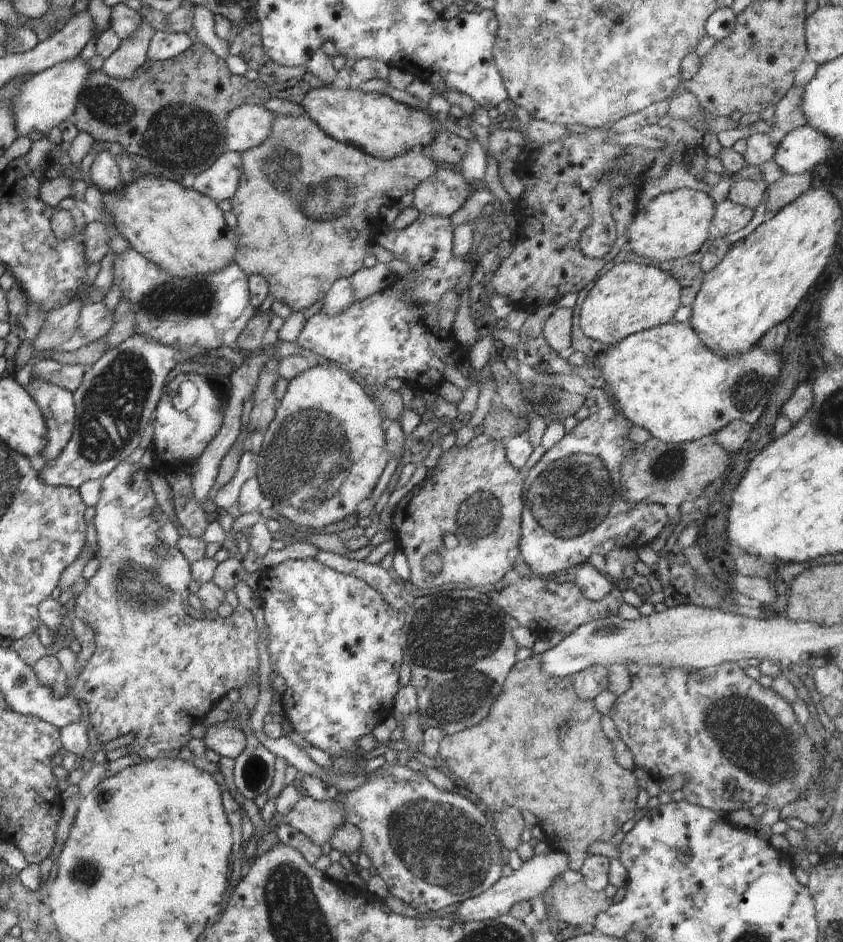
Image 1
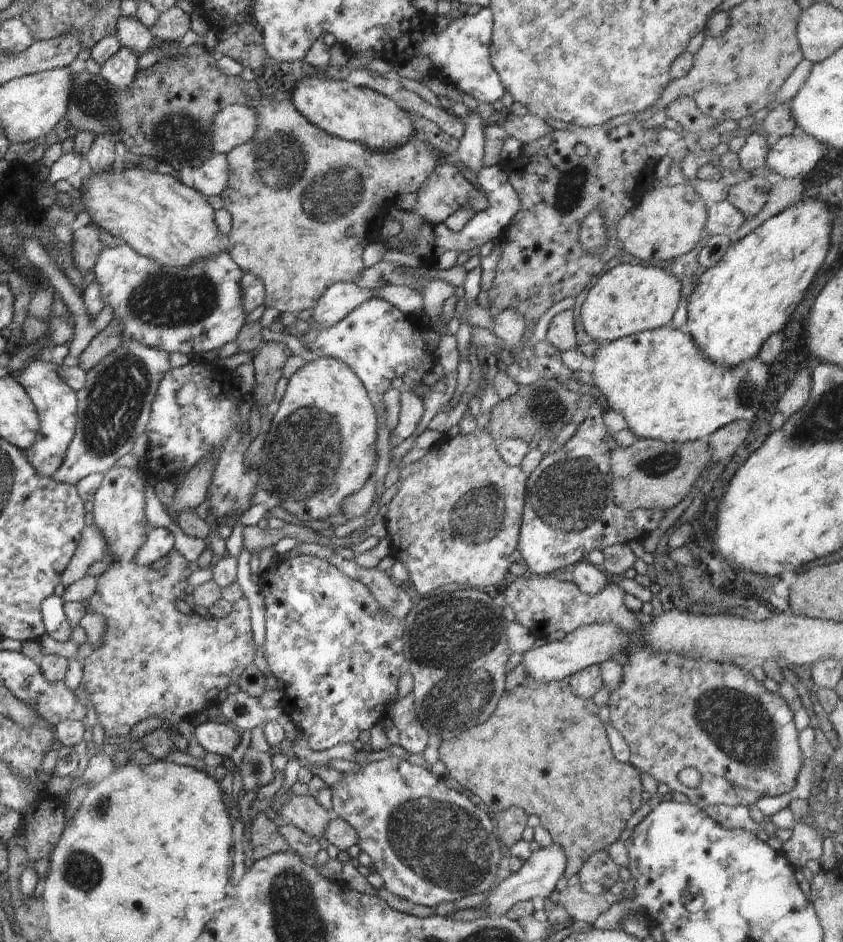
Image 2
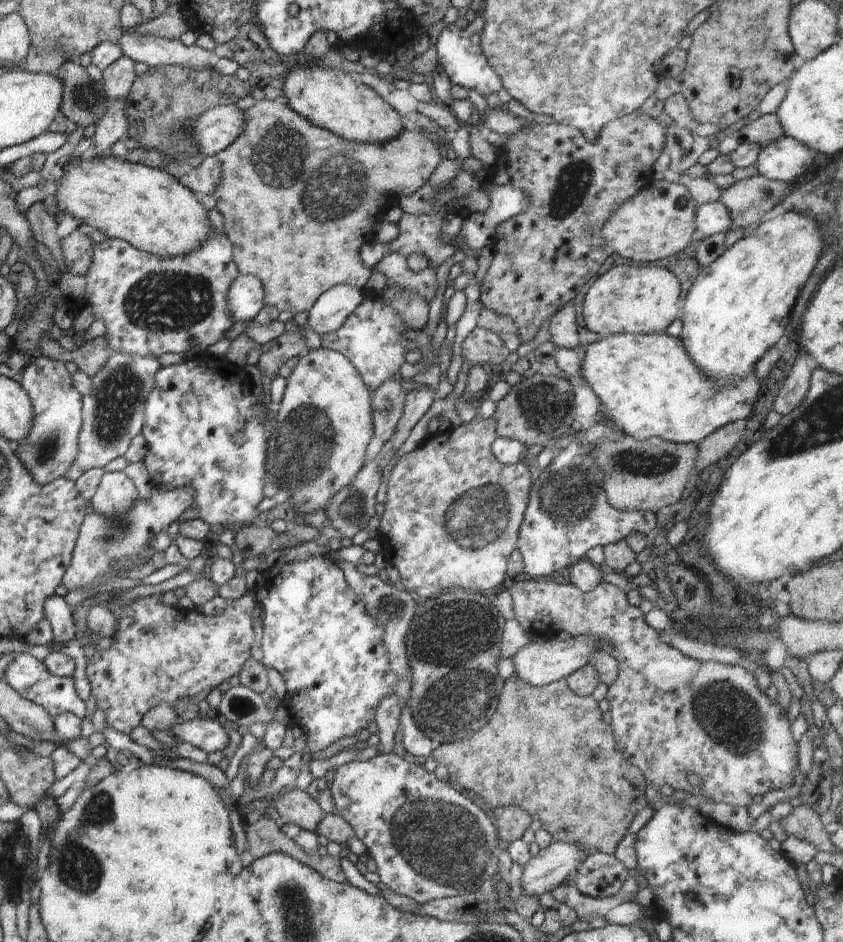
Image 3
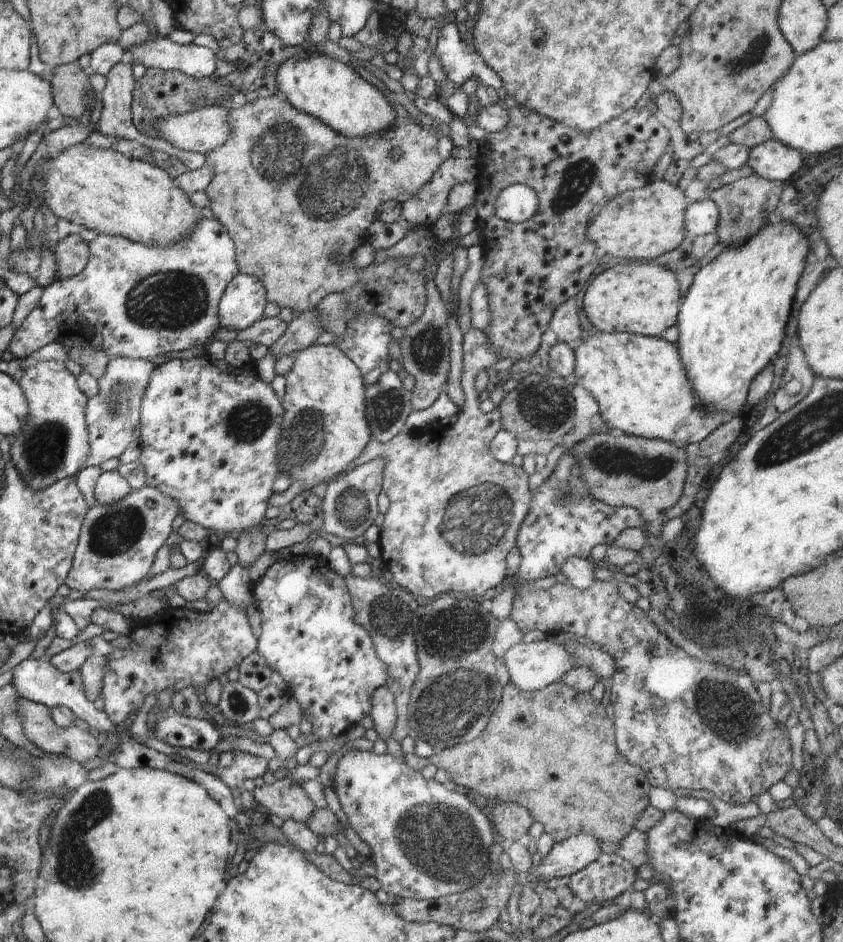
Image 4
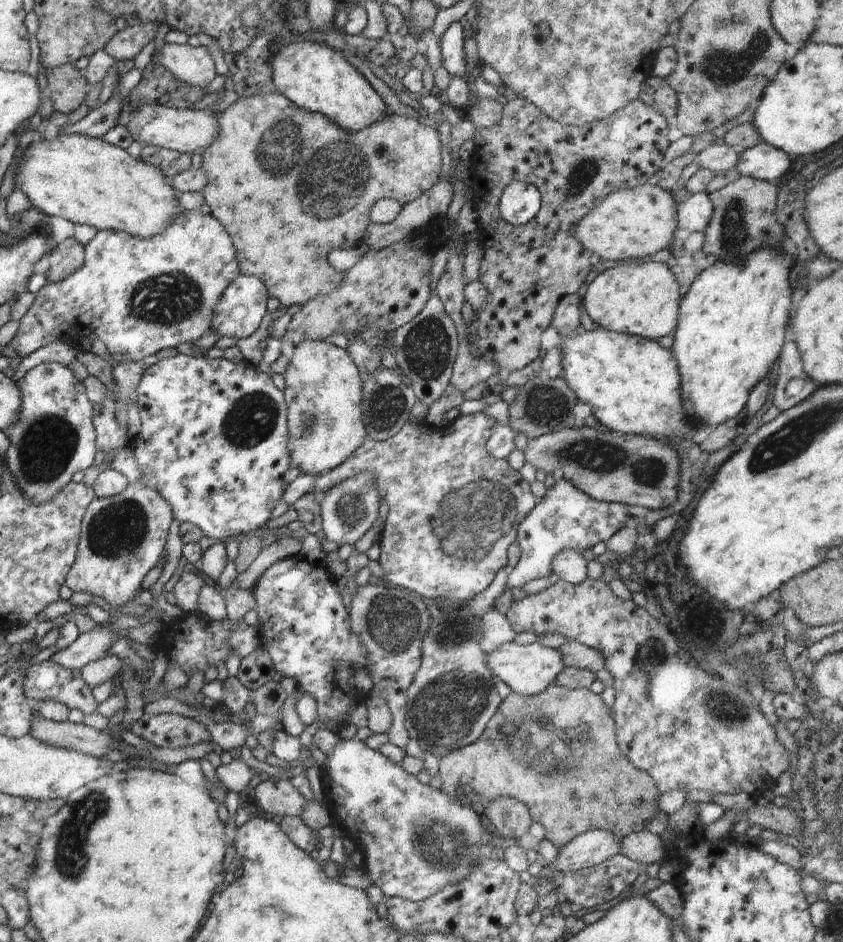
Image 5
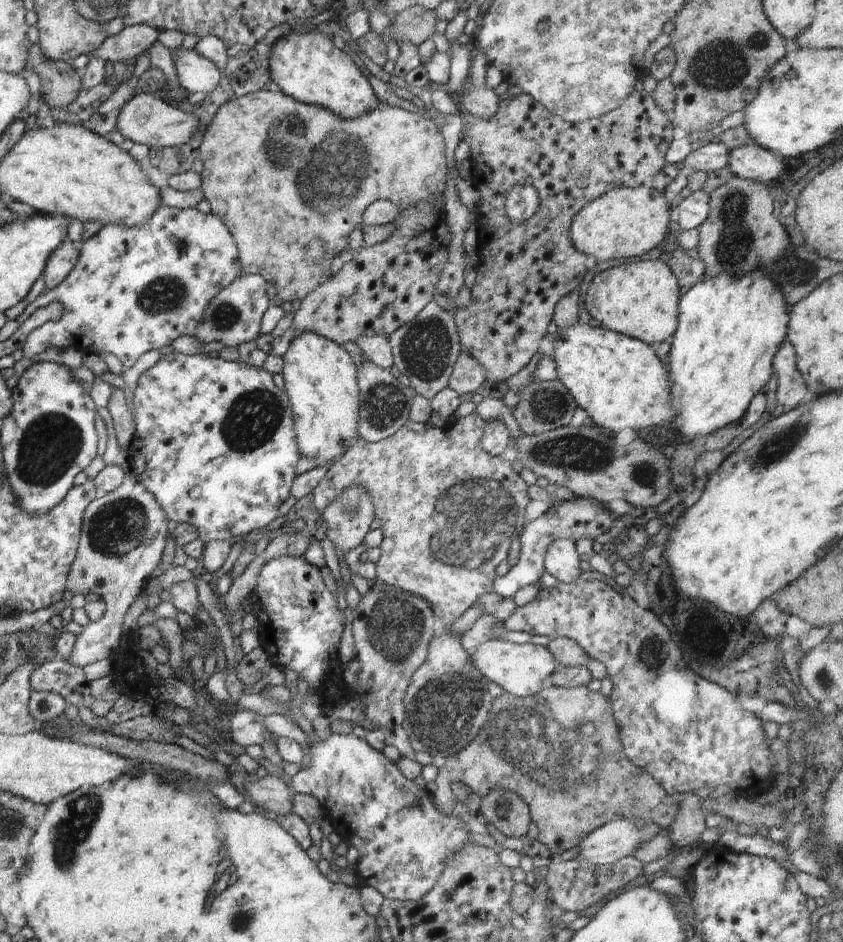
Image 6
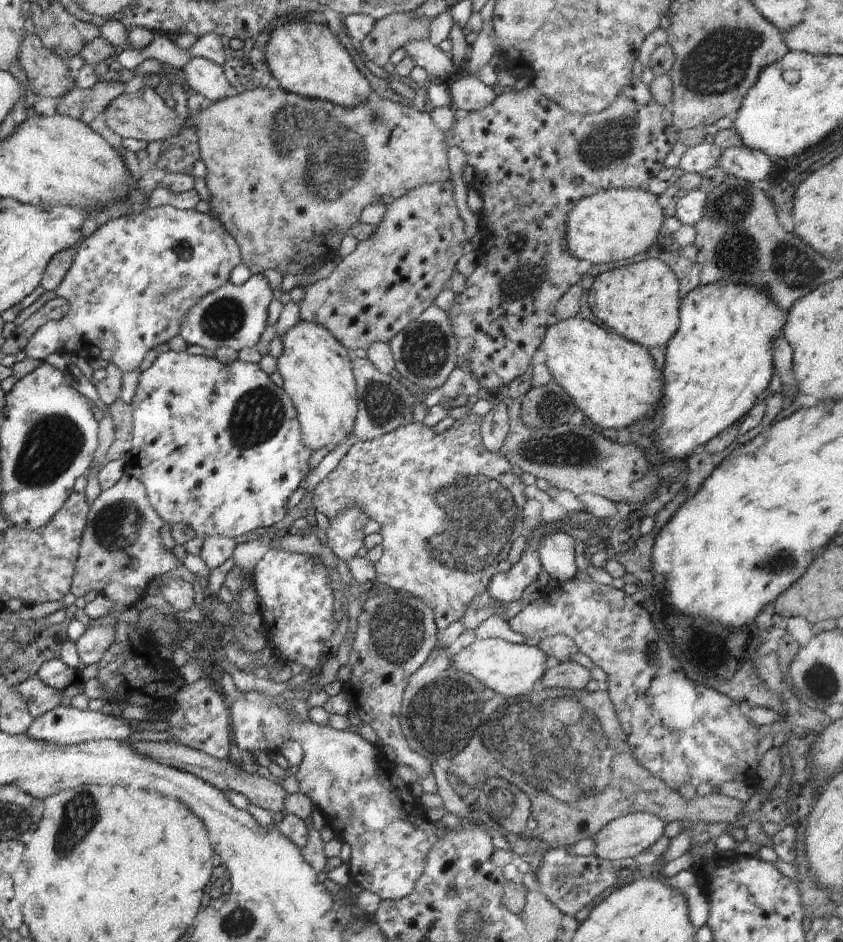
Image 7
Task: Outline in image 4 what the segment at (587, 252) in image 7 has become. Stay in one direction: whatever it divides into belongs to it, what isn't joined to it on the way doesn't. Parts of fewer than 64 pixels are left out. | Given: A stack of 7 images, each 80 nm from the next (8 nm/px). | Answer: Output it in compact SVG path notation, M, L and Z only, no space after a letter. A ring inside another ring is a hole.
M666 180L653 181L642 188L621 192L599 212L599 215L590 221L586 236L594 243L596 248L604 250L606 256L630 258L630 260L652 260L664 253L677 249L686 238L685 212L689 202L684 191L677 185Z

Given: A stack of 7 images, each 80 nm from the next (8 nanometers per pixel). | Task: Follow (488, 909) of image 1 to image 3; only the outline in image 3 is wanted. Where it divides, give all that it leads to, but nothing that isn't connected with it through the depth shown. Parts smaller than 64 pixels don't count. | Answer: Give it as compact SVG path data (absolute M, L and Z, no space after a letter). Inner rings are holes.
M553 841L545 849L540 849L538 854L533 856L528 864L525 864L519 880L522 885L521 894L539 897L542 893L552 892L558 885L567 882L570 874L586 858L588 855L576 843Z

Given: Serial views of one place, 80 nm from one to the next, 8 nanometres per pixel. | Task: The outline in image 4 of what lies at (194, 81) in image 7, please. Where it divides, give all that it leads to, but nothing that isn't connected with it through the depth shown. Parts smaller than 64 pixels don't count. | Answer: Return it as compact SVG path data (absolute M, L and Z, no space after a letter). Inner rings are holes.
M169 36L149 38L138 46L128 47L126 53L133 62L148 69L183 72L197 79L214 75L218 61L213 50L194 43L180 45Z

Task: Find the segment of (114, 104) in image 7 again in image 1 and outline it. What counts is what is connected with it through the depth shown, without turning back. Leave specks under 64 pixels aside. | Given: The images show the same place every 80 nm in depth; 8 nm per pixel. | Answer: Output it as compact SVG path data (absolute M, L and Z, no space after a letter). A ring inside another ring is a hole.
M263 106L235 108L225 124L226 144L230 151L243 153L260 146L271 134L275 113Z

